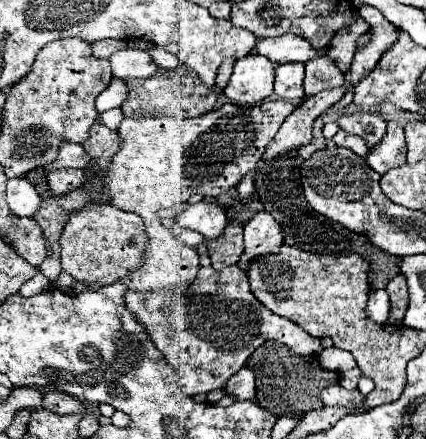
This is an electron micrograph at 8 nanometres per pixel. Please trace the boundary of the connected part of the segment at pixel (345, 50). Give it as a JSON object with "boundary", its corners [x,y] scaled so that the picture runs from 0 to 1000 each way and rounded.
{"boundary":[[[843,36],[815,68],[796,68],[786,87],[777,87],[777,105],[768,105],[768,123],[782,132],[782,141],[796,150],[796,159],[810,169],[824,150],[829,123],[838,114],[838,91],[866,68],[866,55]]]}

